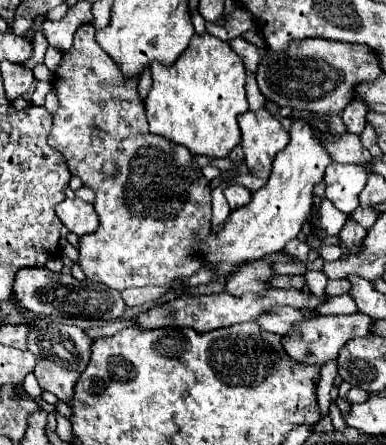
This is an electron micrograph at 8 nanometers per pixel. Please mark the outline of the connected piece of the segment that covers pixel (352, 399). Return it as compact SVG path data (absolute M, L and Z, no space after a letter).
M354 386L354 388L346 394L346 400L348 400L350 404L362 404L362 402L366 402L368 398L370 398L370 394L368 394L366 390L358 388L358 386Z

